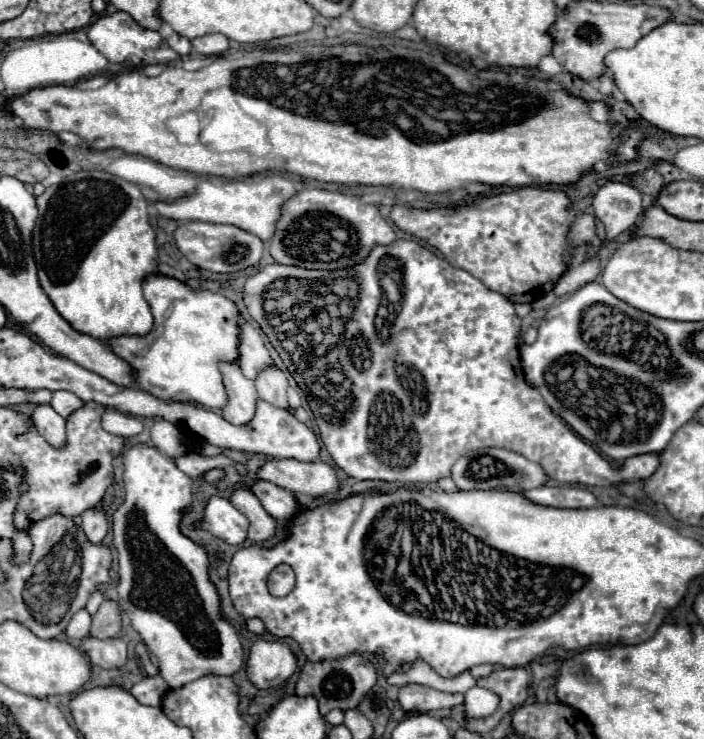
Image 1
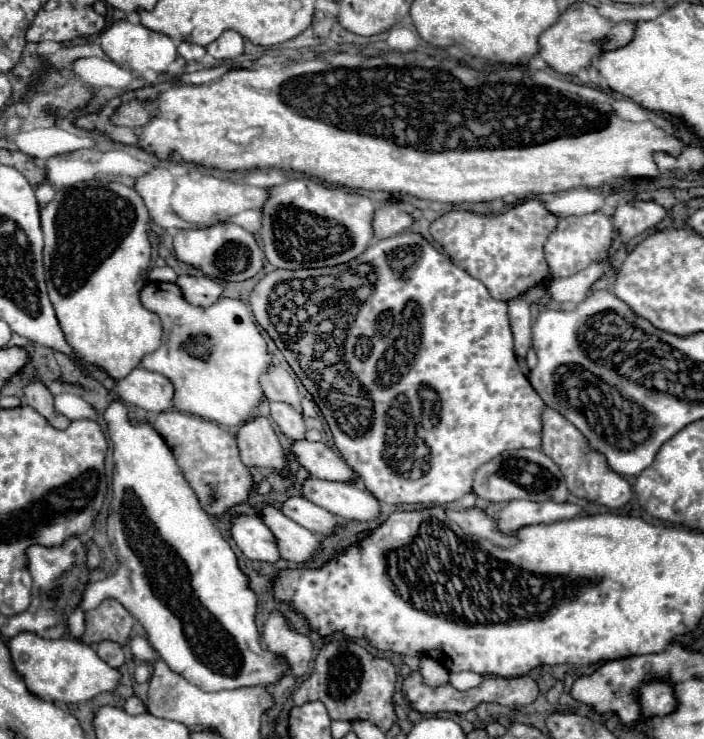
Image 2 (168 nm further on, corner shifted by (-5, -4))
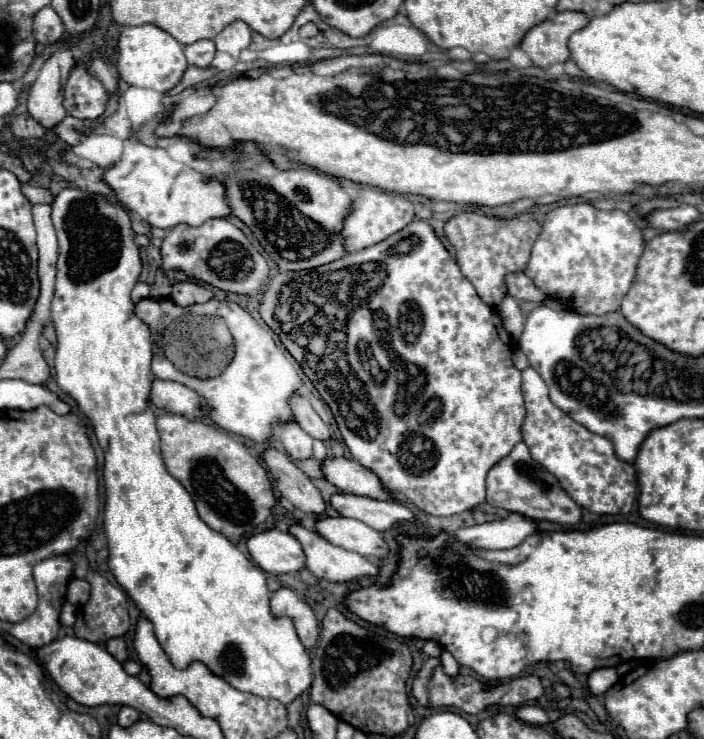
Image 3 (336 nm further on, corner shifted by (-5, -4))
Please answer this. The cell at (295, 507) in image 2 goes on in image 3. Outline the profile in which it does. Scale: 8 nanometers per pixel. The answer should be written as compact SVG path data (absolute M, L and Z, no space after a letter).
M321 517L317 521L317 531L323 535L329 543L343 547L347 551L355 551L365 557L377 557L385 559L389 553L389 547L383 539L383 535L369 525L349 519L349 517Z

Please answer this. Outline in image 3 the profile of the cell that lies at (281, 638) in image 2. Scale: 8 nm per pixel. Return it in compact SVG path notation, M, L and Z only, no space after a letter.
M281 587L271 597L271 611L279 617L291 617L297 627L297 635L307 649L313 649L319 639L319 627L315 613L307 601L303 601L291 587Z

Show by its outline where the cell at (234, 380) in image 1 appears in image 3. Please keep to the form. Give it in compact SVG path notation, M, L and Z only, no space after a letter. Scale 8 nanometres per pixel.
M267 449L265 463L269 473L277 479L277 489L303 513L313 513L321 517L325 513L325 499L311 479L293 463L291 457L277 449Z

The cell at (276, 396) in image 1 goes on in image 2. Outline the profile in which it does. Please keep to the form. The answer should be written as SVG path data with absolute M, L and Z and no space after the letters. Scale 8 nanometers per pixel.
M271 401L271 417L279 425L279 429L291 439L303 439L305 437L305 425L301 419L301 413L293 409L293 405L285 405L281 401Z

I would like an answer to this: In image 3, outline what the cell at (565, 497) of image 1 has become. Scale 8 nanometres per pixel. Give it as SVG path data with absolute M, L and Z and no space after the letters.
M511 513L507 519L463 527L455 531L455 539L473 549L511 549L535 531L537 523L519 513Z

